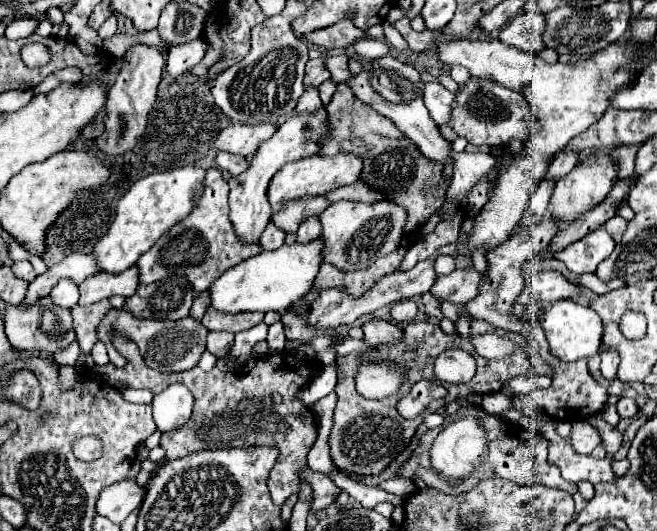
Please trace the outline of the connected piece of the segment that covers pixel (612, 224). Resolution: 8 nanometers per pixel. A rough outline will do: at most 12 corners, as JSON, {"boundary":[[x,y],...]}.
{"boundary":[[622,217],[608,219],[602,225],[610,235],[620,237],[626,231]]}

